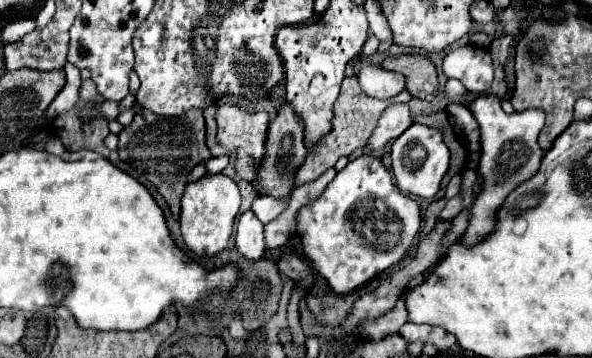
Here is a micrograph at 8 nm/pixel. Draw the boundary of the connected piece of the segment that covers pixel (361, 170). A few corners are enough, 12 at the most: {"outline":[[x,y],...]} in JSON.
{"outline":[[374,155],[298,213],[336,293],[398,263],[420,205]]}

